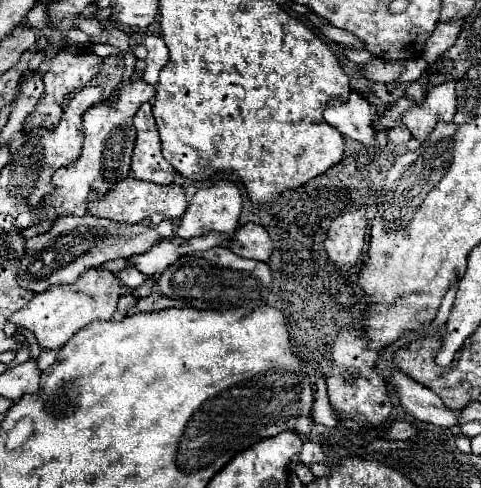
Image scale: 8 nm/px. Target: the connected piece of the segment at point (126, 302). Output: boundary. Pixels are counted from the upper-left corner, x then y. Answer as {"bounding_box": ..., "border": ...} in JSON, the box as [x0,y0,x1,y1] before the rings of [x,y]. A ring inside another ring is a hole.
{"bounding_box":[118,292,136,316],"border":[[[124,292],[124,294],[118,298],[118,312],[120,312],[122,316],[128,316],[128,310],[134,308],[134,304],[136,304],[136,298],[132,296],[132,292]]]}

